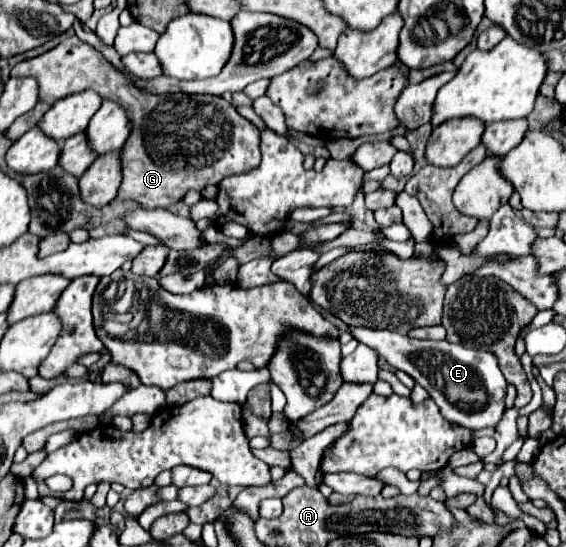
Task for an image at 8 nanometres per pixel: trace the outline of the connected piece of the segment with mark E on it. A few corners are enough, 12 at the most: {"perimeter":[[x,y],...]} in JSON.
{"perimeter":[[349,327],[411,375],[449,423],[493,427],[507,381],[493,353]]}

